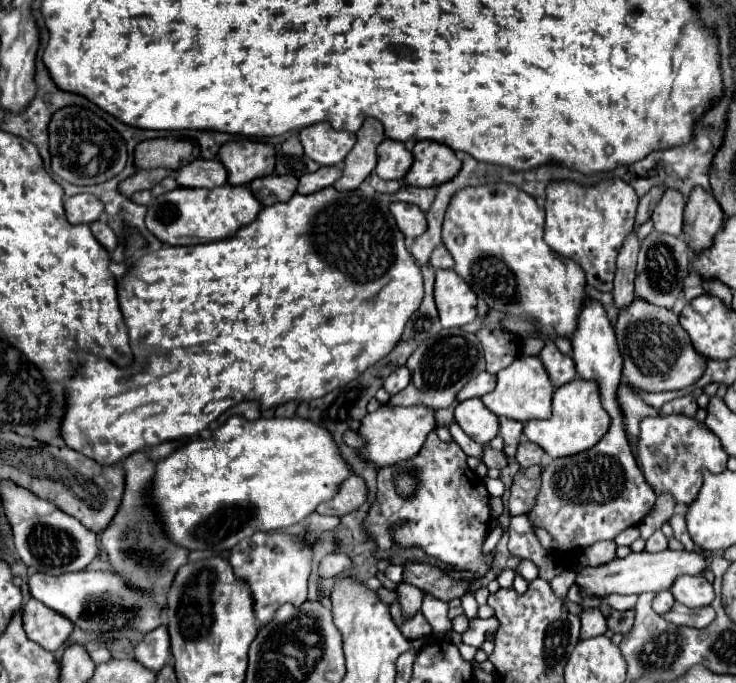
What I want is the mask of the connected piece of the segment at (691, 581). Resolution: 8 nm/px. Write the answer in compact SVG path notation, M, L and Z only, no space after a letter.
M681 575L675 585L671 587L675 601L699 609L699 607L707 607L713 603L715 593L711 583L707 583L707 579L703 575Z

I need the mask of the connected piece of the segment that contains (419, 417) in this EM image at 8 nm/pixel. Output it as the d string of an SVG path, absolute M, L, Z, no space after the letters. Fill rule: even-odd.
M381 405L375 413L367 413L367 417L361 421L359 433L361 433L361 437L365 437L367 447L359 449L359 451L365 459L375 463L377 467L393 465L393 463L399 463L399 461L405 461L405 459L417 455L417 451L425 443L427 435L431 431L435 431L435 427L437 427L435 409L417 407L417 405L411 405L411 407Z

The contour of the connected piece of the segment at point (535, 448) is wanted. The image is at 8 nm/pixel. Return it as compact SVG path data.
M523 439L523 441L519 443L519 447L517 447L517 455L515 455L515 459L519 461L521 467L531 467L531 465L539 465L539 463L543 463L545 453L543 453L543 449L541 449L539 445L535 445L535 443Z

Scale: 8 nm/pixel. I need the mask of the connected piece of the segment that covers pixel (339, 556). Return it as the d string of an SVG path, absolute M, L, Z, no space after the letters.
M335 553L335 555L329 555L321 561L321 567L319 567L319 573L323 579L327 577L335 577L343 571L351 571L353 569L353 561L351 557L343 555L343 553Z

